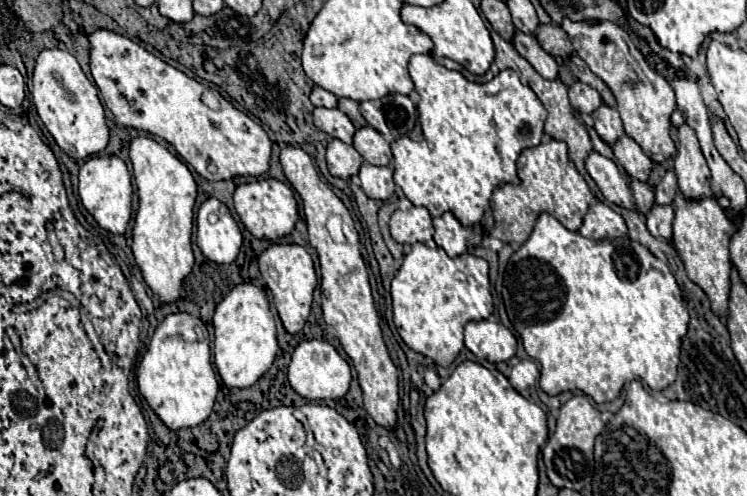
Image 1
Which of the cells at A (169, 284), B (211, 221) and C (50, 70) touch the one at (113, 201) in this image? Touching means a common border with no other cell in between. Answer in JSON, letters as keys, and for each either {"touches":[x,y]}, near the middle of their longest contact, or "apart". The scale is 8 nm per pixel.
{"A":{"touches":[132,182]},"B":"apart","C":{"touches":[91,155]}}

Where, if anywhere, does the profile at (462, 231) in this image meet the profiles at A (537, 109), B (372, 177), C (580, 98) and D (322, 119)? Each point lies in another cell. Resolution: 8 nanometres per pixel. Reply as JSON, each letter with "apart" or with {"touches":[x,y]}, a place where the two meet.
{"A":{"touches":[456,218]},"B":"apart","C":"apart","D":"apart"}

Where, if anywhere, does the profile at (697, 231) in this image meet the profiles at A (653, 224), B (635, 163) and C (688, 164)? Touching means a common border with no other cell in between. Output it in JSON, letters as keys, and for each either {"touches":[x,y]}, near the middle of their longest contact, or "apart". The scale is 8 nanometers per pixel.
{"A":{"touches":[672,223]},"B":"apart","C":{"touches":[694,199]}}

